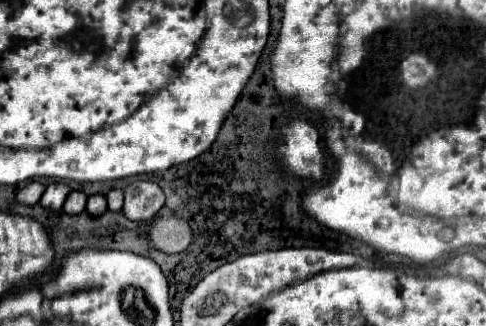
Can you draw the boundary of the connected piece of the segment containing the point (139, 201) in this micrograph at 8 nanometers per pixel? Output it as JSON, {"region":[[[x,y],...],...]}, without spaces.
{"region":[[[136,180],[124,188],[122,212],[130,220],[152,220],[164,206],[164,192],[156,182]]]}

